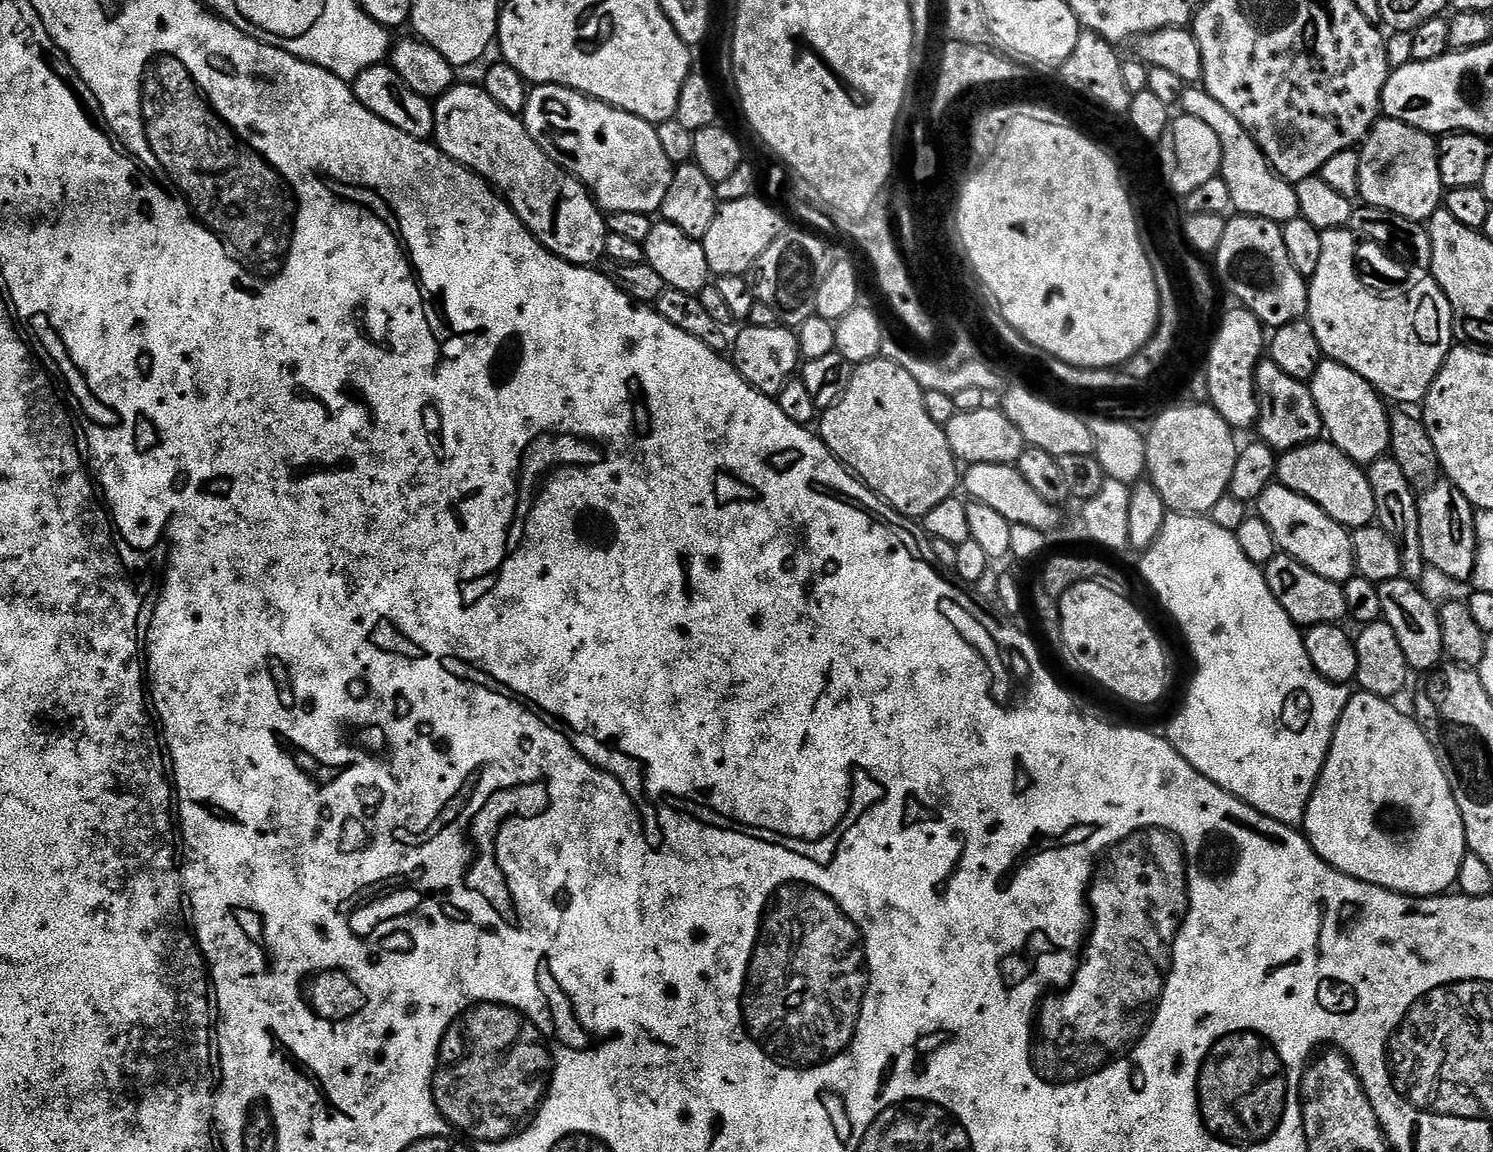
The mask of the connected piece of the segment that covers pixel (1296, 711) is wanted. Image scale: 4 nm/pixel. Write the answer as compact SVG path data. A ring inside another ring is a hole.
M1169 514L1162 522L1162 530L1154 538L1154 542L1149 548L1143 549L1142 556L1144 558L1140 564L1140 570L1145 580L1152 587L1161 604L1172 615L1173 620L1180 626L1188 642L1188 648L1192 651L1192 660L1196 663L1196 674L1188 686L1188 693L1184 696L1184 705L1181 706L1180 713L1168 724L1168 732L1166 731L1168 743L1177 757L1184 760L1189 767L1230 795L1237 796L1243 804L1249 804L1251 808L1272 820L1293 826L1299 825L1303 821L1308 799L1316 788L1316 781L1320 779L1320 771L1324 769L1324 760L1328 756L1336 733L1336 723L1340 721L1340 716L1348 704L1349 689L1323 680L1314 670L1306 654L1301 629L1292 621L1290 614L1286 614L1286 610L1278 606L1278 598L1270 594L1270 586L1266 586L1263 571L1257 564L1250 562L1246 554L1242 554L1242 548L1238 546L1234 532L1222 530L1222 526L1218 526L1204 514Z

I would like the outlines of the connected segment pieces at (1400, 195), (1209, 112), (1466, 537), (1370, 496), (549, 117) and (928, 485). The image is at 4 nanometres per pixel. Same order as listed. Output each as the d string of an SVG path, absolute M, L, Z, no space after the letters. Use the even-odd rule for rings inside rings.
M1381 118L1372 126L1371 132L1364 137L1358 148L1359 160L1356 166L1356 190L1361 200L1369 208L1390 210L1394 214L1402 214L1402 218L1410 218L1427 222L1437 208L1441 207L1442 197L1446 191L1438 174L1438 144L1431 140L1429 133L1422 128L1414 127L1410 122L1404 124L1400 120Z
M1188 94L1183 97L1182 104L1188 107L1185 108L1187 115L1202 118L1202 122L1218 134L1218 174L1226 182L1232 208L1239 215L1266 218L1281 226L1300 215L1295 187L1272 171L1260 147L1253 142L1252 135L1242 126L1242 122L1238 122L1238 118L1234 118L1234 114L1230 114L1230 110L1226 110L1226 106L1222 106L1222 102L1214 102L1214 98L1207 94L1200 94L1200 97Z
M1440 478L1432 483L1427 485L1429 488L1424 493L1419 493L1416 502L1418 538L1424 563L1448 580L1471 581L1472 571L1476 568L1476 518L1472 503L1448 479Z
M1321 438L1313 444L1303 444L1288 452L1279 453L1275 479L1286 486L1286 490L1294 490L1294 494L1310 498L1314 506L1330 514L1330 518L1334 518L1334 522L1338 522L1343 528L1366 528L1375 521L1374 494L1367 471L1355 464L1349 456L1342 454L1342 450L1335 448L1327 439Z
M557 84L533 87L522 119L530 138L559 168L575 176L605 213L659 213L674 163L656 133L657 125Z
M883 358L868 360L853 371L838 402L823 409L818 420L818 435L837 460L875 496L913 522L930 514L938 502L946 502L958 488L956 455L950 450L950 442L946 442L941 424L933 422L930 414L926 414L924 394L924 389L906 374L906 370L902 370L902 366Z

